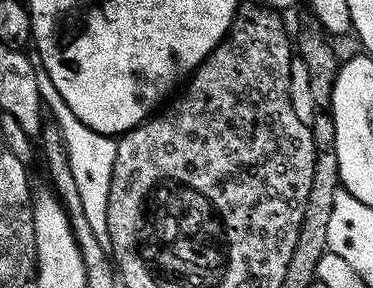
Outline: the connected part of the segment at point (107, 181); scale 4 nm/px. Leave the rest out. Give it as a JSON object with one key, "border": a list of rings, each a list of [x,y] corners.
{"border":[[[34,48],[28,51],[30,65],[35,69],[37,86],[40,100],[43,101],[48,113],[51,112],[55,118],[54,125],[59,129],[62,135],[62,142],[66,146],[66,152],[69,154],[69,166],[73,172],[73,178],[76,181],[78,193],[80,193],[81,206],[84,207],[85,218],[89,221],[89,226],[93,234],[97,237],[97,242],[103,248],[108,249],[111,244],[108,232],[108,198],[109,186],[112,185],[112,170],[116,162],[117,142],[112,137],[107,137],[100,132],[92,130],[91,127],[85,126],[83,122],[72,110],[61,94],[57,93],[57,88],[53,86],[49,74],[44,71],[41,56]]]}

